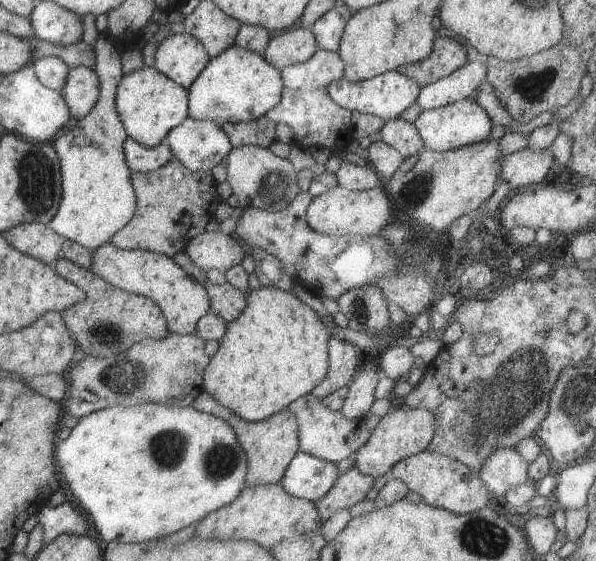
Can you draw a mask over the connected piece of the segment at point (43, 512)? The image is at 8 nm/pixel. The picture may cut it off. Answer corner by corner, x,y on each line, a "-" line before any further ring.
62,503
53,509
46,506
37,512
38,524
42,526
43,543
53,541
58,535
68,533
68,535
85,536
88,529
86,519
74,511
70,503

